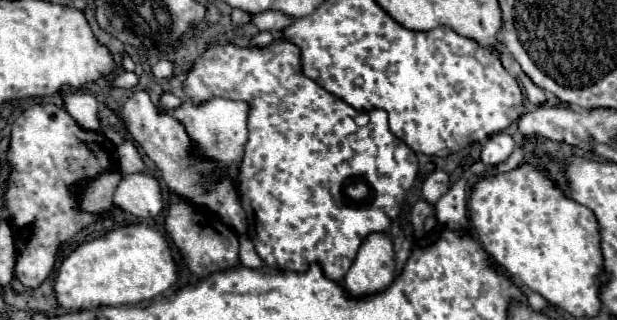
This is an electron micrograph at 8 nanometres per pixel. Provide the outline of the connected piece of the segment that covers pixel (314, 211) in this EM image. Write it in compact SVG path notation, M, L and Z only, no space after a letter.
M276 37L268 47L236 47L236 45L216 45L216 47L210 47L206 49L190 67L186 79L184 79L184 95L192 101L192 103L204 103L212 97L228 97L232 101L246 101L248 107L250 107L250 113L248 113L248 141L244 145L244 155L242 155L242 161L240 161L240 167L238 167L238 175L236 175L236 191L238 191L238 197L240 197L240 203L248 215L248 223L250 223L250 239L254 241L256 245L256 251L258 255L262 257L262 261L268 265L268 267L274 267L274 269L288 269L288 271L306 271L310 267L310 263L320 263L326 277L334 279L340 283L340 279L344 279L346 271L350 269L356 253L358 253L358 247L362 243L362 239L368 235L368 233L374 233L374 231L386 231L390 221L400 213L400 205L404 201L404 195L406 191L412 187L414 179L416 179L416 173L418 173L418 161L416 161L416 153L406 145L402 143L388 127L388 113L382 111L382 109L374 109L370 111L370 123L360 127L354 123L358 111L354 107L350 107L348 103L344 103L342 99L338 99L336 95L328 93L324 87L320 87L314 79L306 77L302 73L302 57L300 57L300 49L284 39L284 37Z

